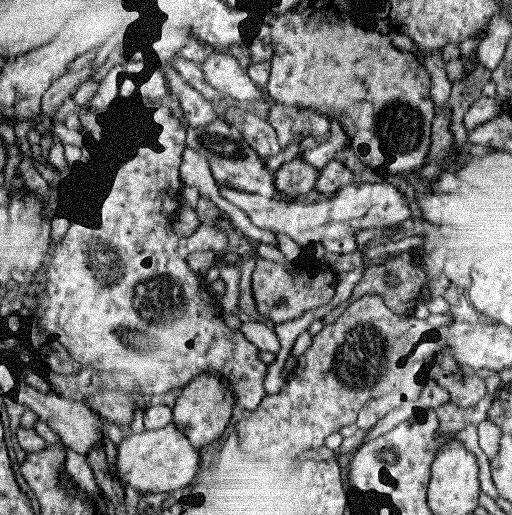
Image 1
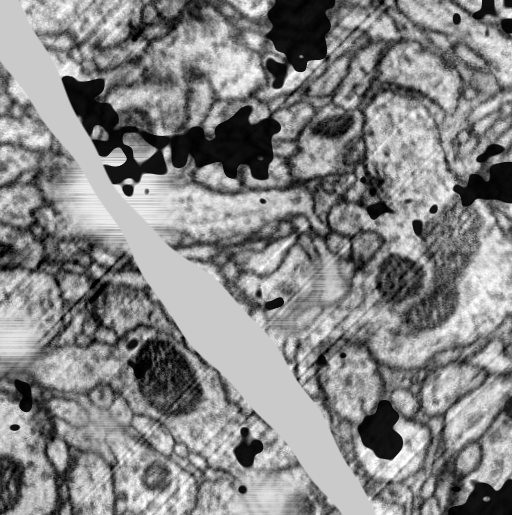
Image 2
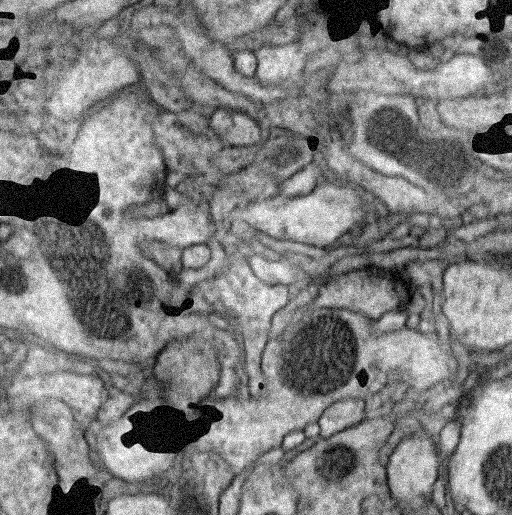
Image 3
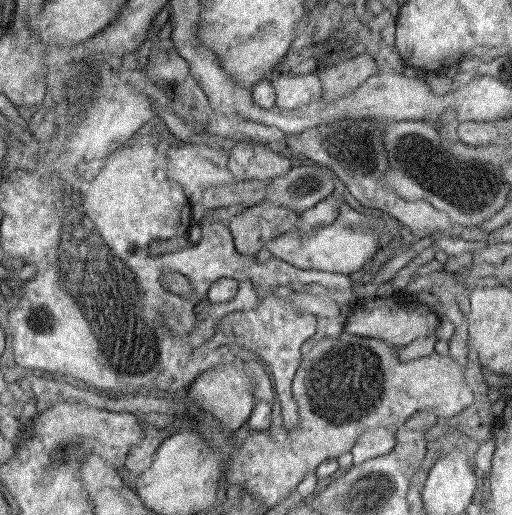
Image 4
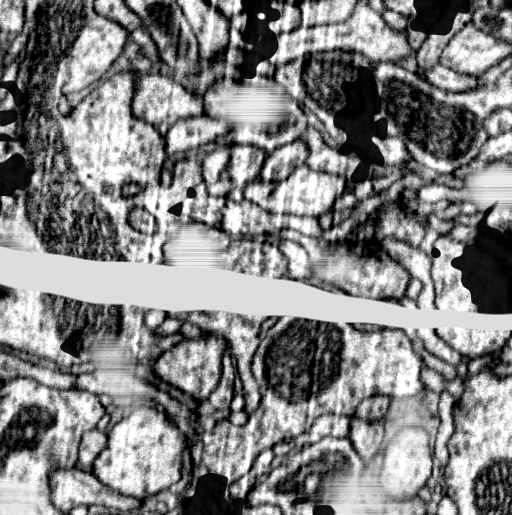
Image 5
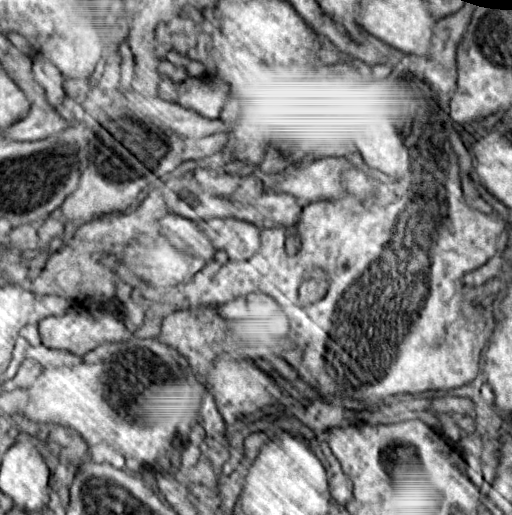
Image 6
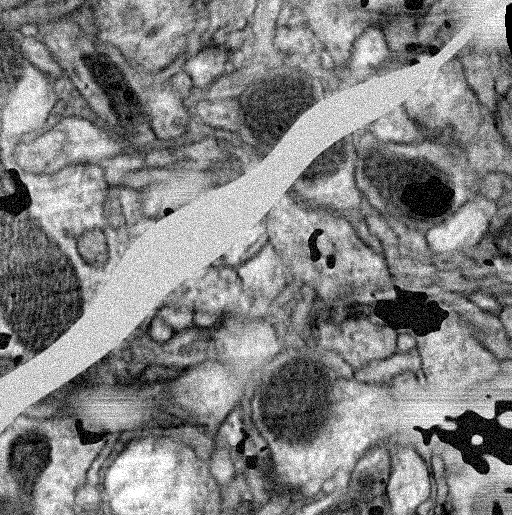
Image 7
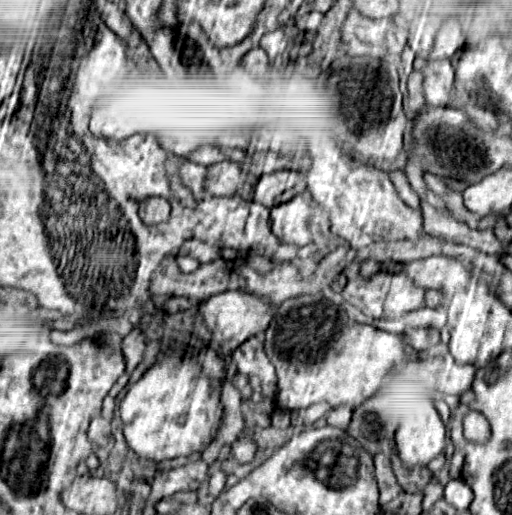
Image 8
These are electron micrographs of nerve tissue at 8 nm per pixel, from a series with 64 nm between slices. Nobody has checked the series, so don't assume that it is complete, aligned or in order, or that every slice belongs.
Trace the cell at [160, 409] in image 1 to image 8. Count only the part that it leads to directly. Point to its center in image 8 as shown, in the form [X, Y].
[99, 433]

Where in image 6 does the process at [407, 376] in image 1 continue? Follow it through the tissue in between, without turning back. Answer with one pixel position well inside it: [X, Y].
[63, 475]

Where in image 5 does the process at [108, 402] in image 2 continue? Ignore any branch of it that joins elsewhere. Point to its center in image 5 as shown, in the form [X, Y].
[376, 409]

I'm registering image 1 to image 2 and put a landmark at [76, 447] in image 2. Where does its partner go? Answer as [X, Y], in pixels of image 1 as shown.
[468, 430]

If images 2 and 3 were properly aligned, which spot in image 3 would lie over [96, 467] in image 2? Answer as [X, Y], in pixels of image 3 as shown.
[408, 455]

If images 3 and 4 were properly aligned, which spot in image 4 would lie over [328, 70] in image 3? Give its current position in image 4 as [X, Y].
[347, 97]

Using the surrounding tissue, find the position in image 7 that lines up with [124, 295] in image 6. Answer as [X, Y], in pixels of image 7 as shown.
[308, 298]

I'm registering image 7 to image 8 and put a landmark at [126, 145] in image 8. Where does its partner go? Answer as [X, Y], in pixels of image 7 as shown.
[57, 180]

